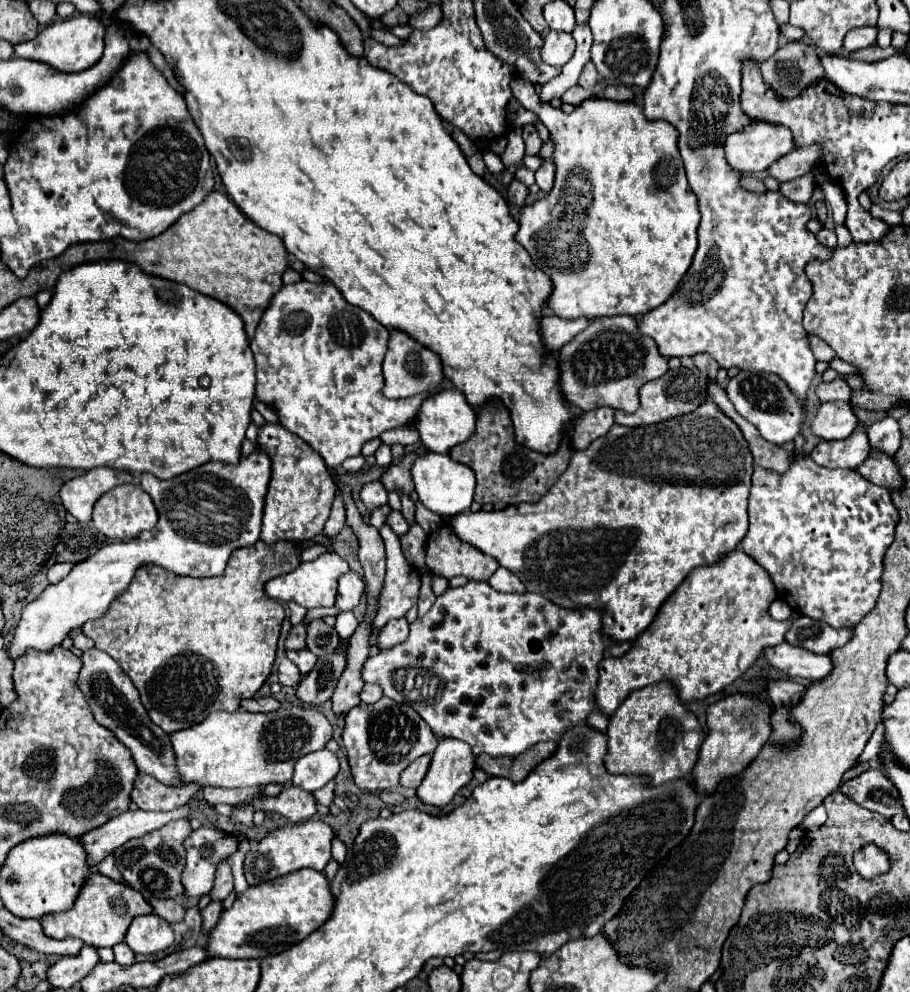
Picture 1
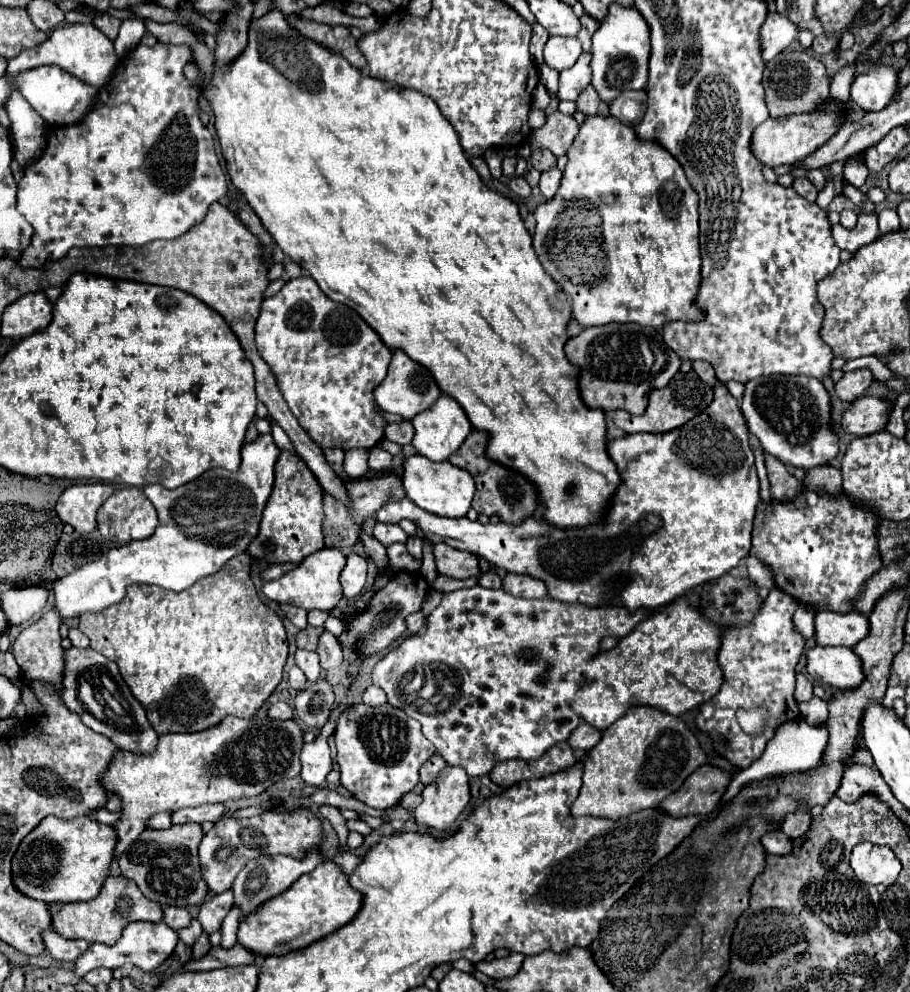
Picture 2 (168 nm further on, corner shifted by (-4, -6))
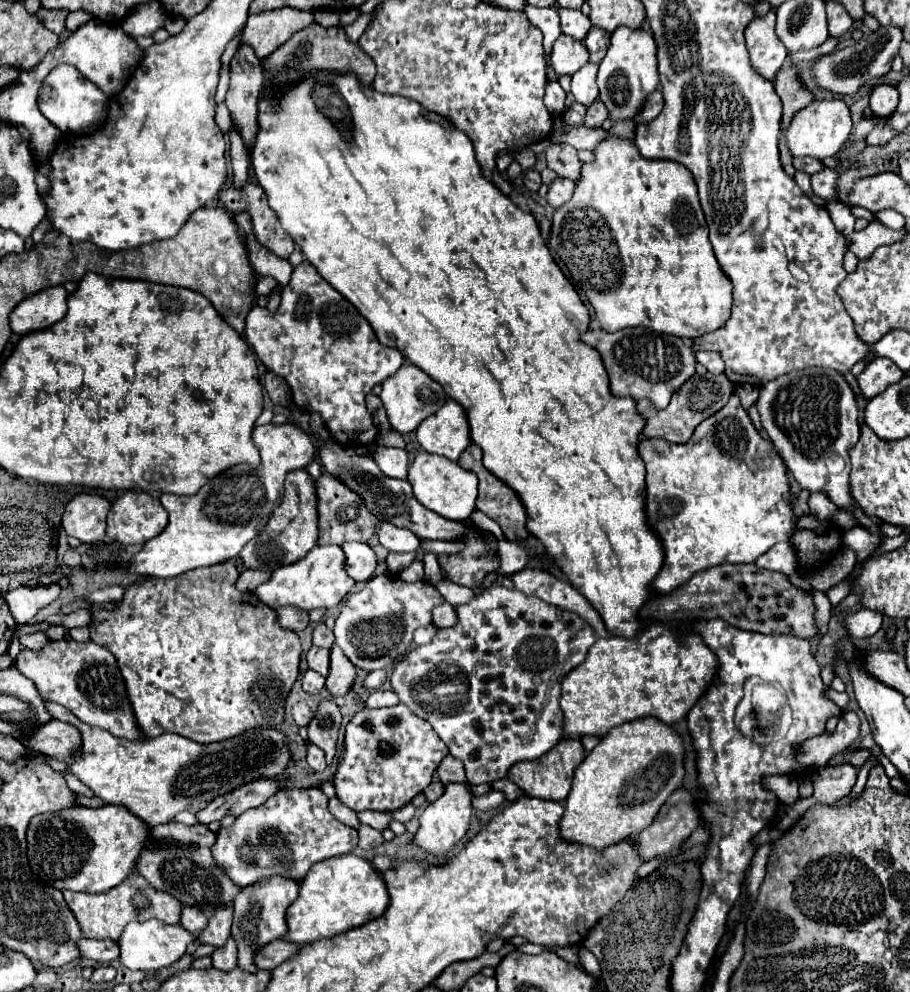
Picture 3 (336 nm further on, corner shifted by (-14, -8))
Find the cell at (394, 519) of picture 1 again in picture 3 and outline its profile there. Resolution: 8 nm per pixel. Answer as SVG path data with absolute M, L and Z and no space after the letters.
M381 523L379 531L377 531L379 543L387 549L387 551L395 551L395 553L407 553L407 551L417 551L419 549L419 539L407 531L407 529L399 529L391 523Z

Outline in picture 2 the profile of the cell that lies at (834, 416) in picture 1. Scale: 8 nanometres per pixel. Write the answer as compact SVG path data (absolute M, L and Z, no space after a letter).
M859 397L841 415L841 429L849 435L863 437L885 429L891 405L877 397Z

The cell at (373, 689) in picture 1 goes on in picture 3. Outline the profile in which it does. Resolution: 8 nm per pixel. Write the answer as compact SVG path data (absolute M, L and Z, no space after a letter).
M375 689L369 693L369 699L365 705L367 707L391 707L397 703L399 703L399 697L391 689Z

